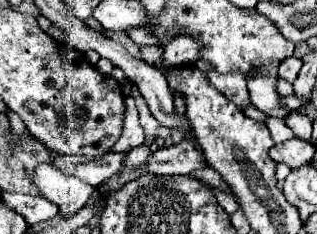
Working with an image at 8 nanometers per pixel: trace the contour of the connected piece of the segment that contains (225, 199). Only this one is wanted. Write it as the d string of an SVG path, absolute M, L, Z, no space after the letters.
M208 183L208 186L216 196L218 203L229 215L234 214L240 208L239 204L236 202L235 198L232 195L219 190L212 184Z

